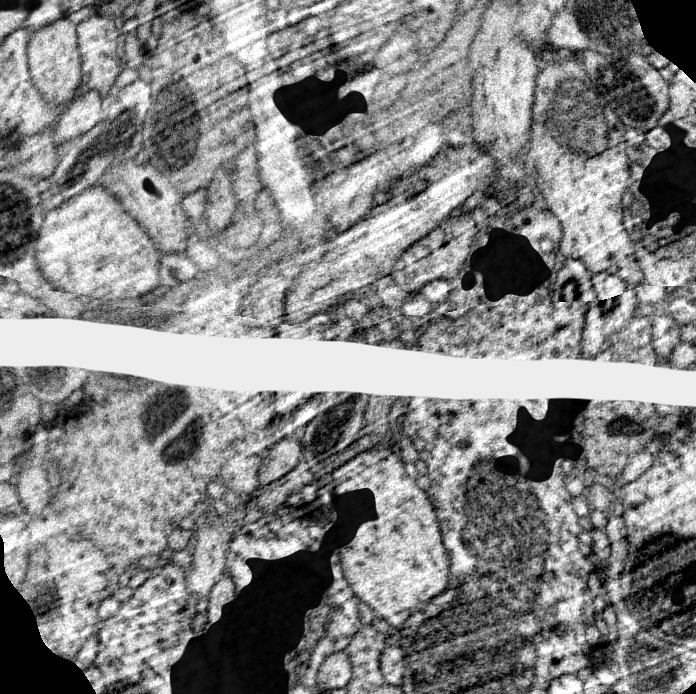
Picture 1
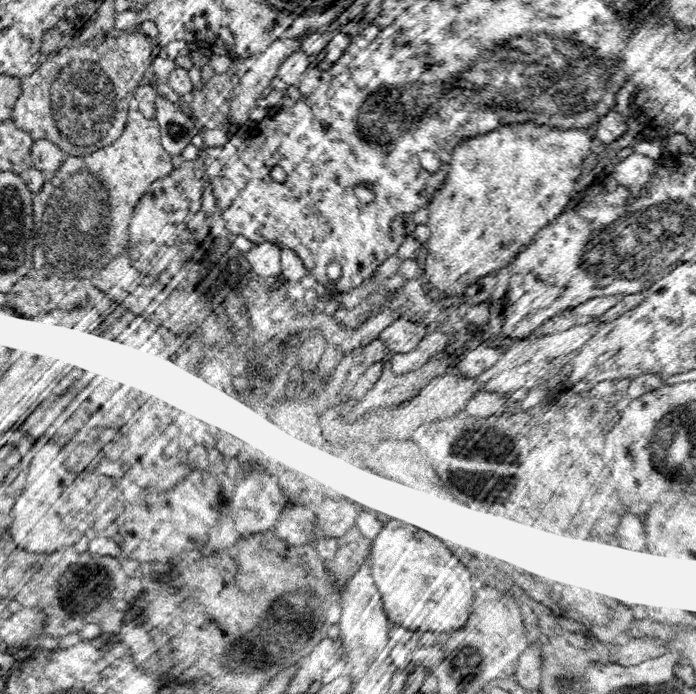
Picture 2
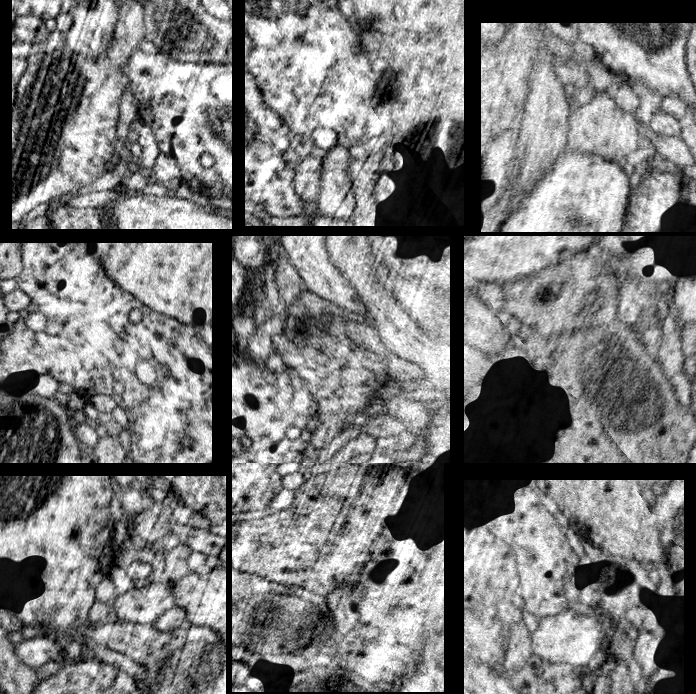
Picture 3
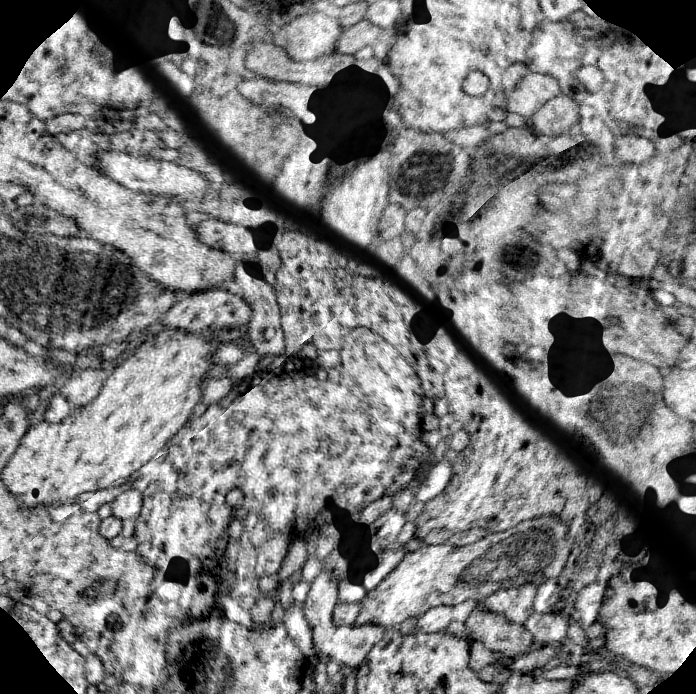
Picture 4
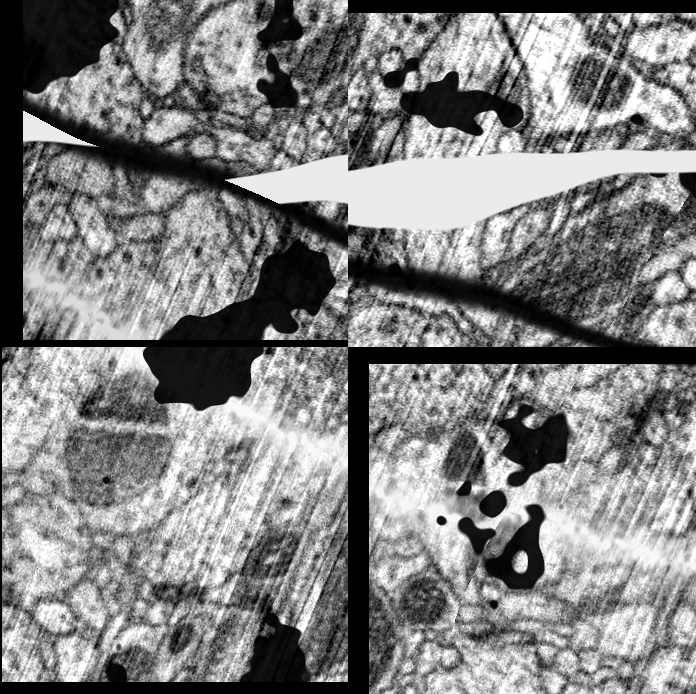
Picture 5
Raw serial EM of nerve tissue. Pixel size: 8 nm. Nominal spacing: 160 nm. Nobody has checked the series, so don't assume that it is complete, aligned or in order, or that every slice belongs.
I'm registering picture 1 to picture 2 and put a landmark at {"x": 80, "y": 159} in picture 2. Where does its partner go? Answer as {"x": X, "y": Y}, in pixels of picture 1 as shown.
{"x": 627, "y": 184}

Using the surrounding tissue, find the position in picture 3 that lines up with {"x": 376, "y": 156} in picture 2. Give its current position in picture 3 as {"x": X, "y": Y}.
{"x": 174, "y": 382}

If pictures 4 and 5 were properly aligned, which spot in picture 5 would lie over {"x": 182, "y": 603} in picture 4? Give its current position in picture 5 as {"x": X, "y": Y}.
{"x": 323, "y": 41}

